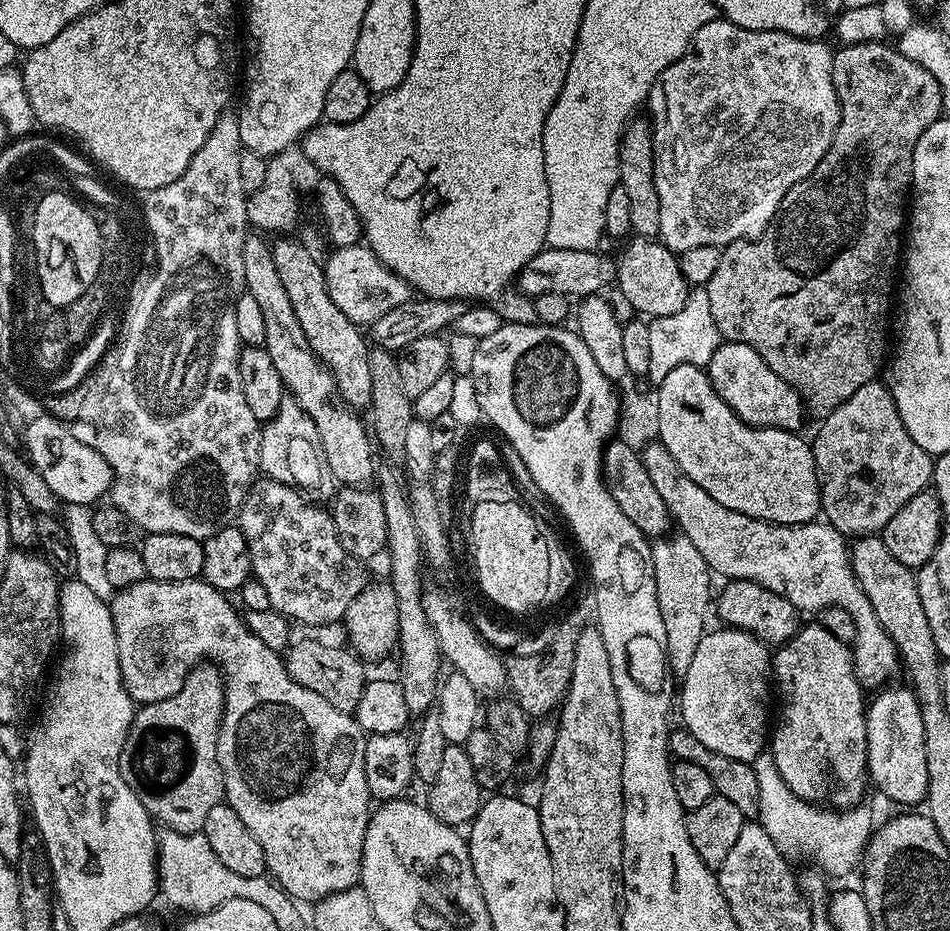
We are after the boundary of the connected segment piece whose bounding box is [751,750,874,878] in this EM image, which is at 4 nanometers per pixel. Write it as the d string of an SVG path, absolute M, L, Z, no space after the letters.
M771 751L761 752L751 765L754 778L758 778L758 823L765 828L778 850L806 856L828 878L848 876L861 867L864 850L874 831L870 809L853 806L847 810L829 810L819 803L798 798L794 790L782 782L782 774L778 774L778 766L774 766Z

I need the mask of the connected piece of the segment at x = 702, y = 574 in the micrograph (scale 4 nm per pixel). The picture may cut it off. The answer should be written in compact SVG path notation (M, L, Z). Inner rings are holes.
M683 534L657 539L652 544L652 565L658 590L658 610L662 610L662 623L666 626L664 653L668 659L668 670L672 674L683 674L690 670L694 650L698 650L698 642L702 642L706 631L704 615L710 612L708 587L711 586L713 577L702 554L694 550L694 542L690 542L690 538Z

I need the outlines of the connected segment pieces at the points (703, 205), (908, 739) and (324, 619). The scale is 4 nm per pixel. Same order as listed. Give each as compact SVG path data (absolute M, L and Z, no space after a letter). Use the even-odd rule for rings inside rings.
M717 18L706 22L698 34L694 34L688 51L678 58L653 82L648 91L646 108L652 111L650 123L653 136L653 172L654 185L657 186L661 230L659 239L677 254L690 250L694 246L723 246L736 240L754 240L761 236L766 226L780 211L782 198L798 182L802 182L822 162L826 150L830 150L836 127L840 125L840 103L832 81L831 47L824 45L823 39L807 40L794 34L775 32L774 30L746 30L734 22Z
M885 686L875 693L876 696L871 697L870 703L866 708L866 742L868 743L868 774L871 783L876 783L876 788L888 800L893 800L896 804L908 804L904 806L916 806L916 803L923 801L928 795L928 775L926 774L926 746L924 745L924 727L922 726L922 710L920 704L916 700L916 693L911 687L892 688L893 686Z
M260 478L248 490L248 497L240 508L238 527L246 538L250 550L252 576L266 590L270 597L270 608L280 612L289 621L300 624L332 624L343 621L350 602L370 583L365 565L358 558L344 551L336 533L332 513L327 507L311 504L309 497L298 488L292 488L277 480Z

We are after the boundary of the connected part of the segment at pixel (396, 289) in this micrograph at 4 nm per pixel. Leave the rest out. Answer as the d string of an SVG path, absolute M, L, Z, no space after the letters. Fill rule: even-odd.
M359 243L353 247L335 247L332 252L323 267L327 293L338 310L357 326L370 326L412 298L411 285L387 268L368 245Z

